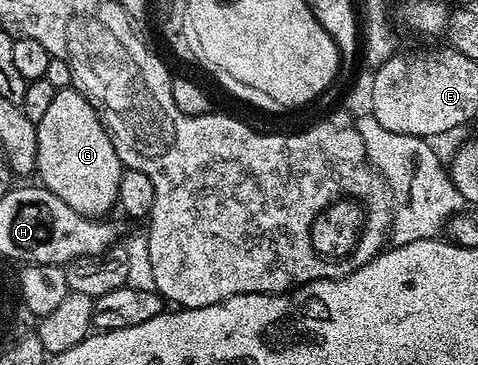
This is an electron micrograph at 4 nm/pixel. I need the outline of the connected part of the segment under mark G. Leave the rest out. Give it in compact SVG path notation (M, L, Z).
M69 88L57 90L46 116L36 123L36 139L38 140L38 152L36 153L35 173L40 174L39 185L46 187L58 200L70 204L74 212L78 212L83 218L103 219L117 205L118 184L122 167L118 152L114 152L114 144L110 140L108 131L100 120L97 107L93 106L79 90Z

